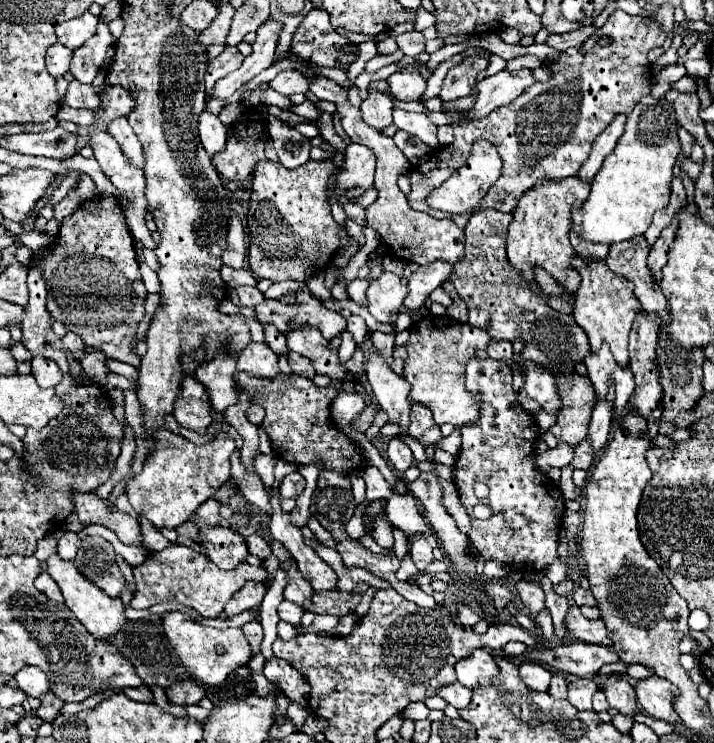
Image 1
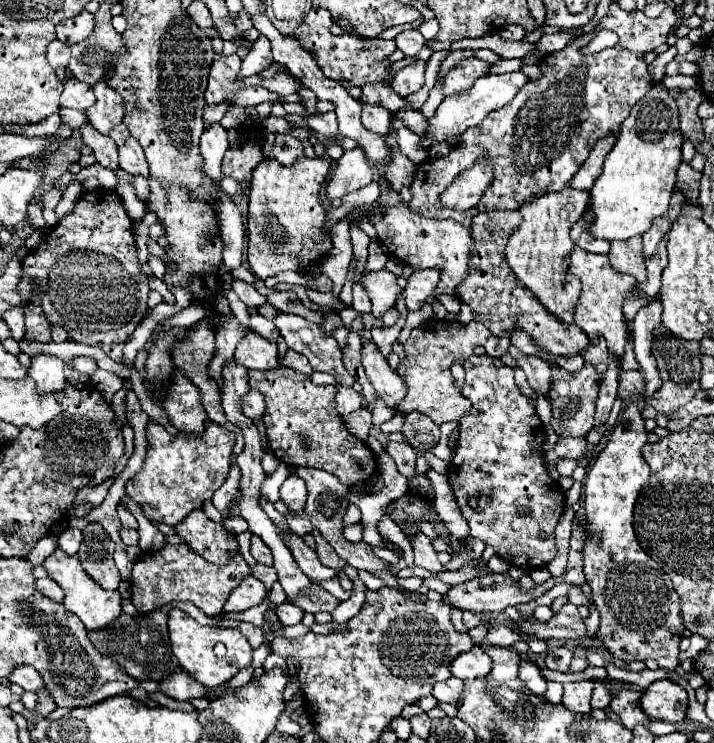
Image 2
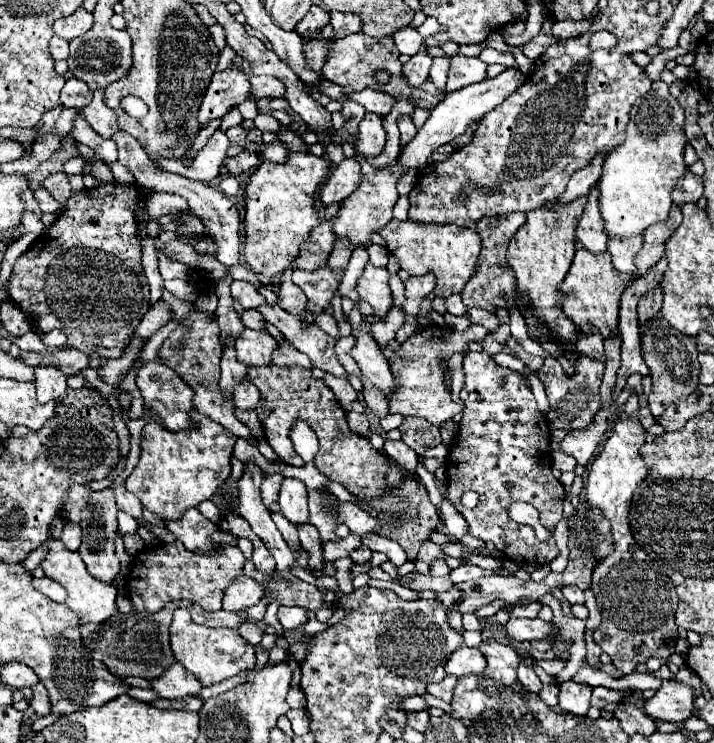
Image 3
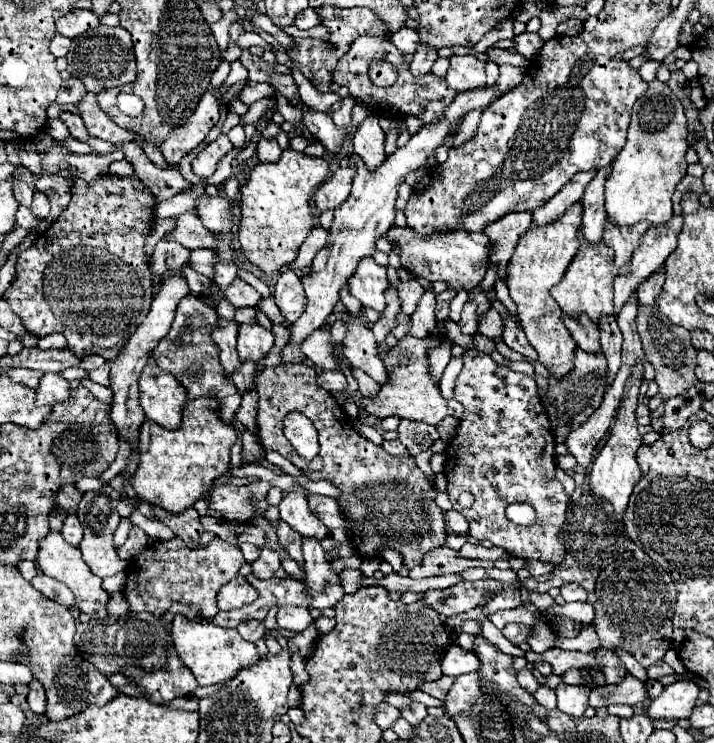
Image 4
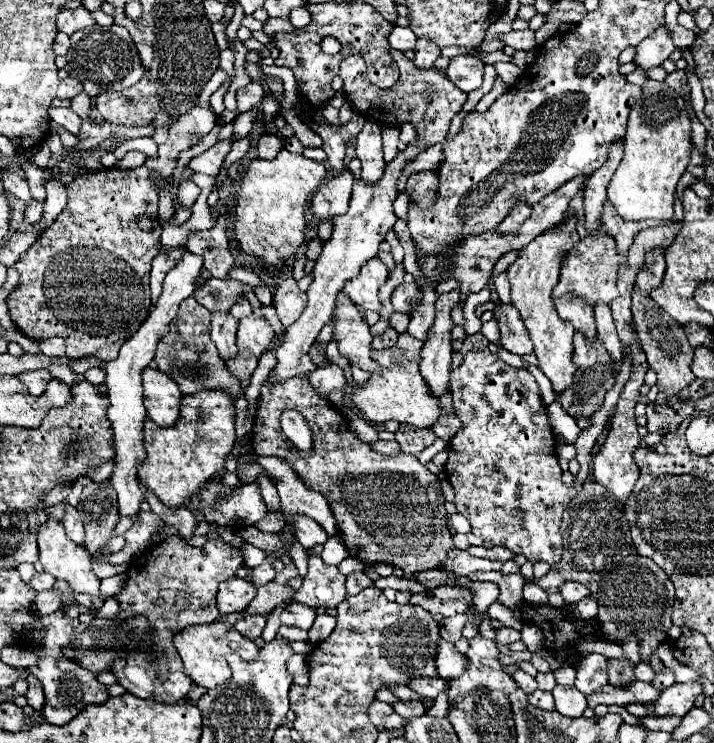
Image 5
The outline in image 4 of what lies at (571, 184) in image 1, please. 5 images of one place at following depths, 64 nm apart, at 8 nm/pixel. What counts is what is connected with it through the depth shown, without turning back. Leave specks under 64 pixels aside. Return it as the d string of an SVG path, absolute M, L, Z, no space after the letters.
M582 202L572 204L562 218L556 222L550 222L546 226L530 224L530 228L520 236L514 254L508 262L508 288L514 304L518 306L518 316L522 322L522 328L526 332L528 342L538 352L540 364L548 366L548 370L562 378L574 368L574 354L576 354L576 342L572 340L572 334L564 326L560 306L550 296L550 288L558 284L568 270L568 264L574 258L574 252L578 250L578 228L582 220Z

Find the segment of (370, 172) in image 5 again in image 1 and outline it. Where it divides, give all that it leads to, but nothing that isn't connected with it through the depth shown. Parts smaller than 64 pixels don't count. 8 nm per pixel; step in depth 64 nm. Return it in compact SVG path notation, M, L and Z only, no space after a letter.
M368 92L366 94L366 100L362 102L360 110L362 110L362 116L364 116L364 122L376 130L380 128L386 128L390 122L392 122L392 96L390 94L384 94L384 92Z

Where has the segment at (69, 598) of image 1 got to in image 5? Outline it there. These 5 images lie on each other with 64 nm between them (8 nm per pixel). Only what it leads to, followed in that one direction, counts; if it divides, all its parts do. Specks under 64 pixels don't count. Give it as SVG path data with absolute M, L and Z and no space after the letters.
M48 518L48 522L44 524L44 528L40 528L40 536L38 536L38 548L40 548L40 564L44 568L44 572L52 574L54 578L62 578L70 584L70 588L74 592L84 592L92 596L92 608L90 608L90 616L98 616L100 608L102 608L102 598L100 598L100 578L92 572L92 564L88 560L88 552L84 552L84 546L72 544L72 540L66 538L62 522Z

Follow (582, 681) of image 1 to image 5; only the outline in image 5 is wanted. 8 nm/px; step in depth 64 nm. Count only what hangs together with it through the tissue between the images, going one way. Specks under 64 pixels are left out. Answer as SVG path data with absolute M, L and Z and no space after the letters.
M556 686L552 690L554 694L554 704L556 704L556 710L564 716L570 716L570 718L578 718L582 716L582 712L588 708L586 704L586 694L582 694L580 690L576 688L566 688L566 686Z

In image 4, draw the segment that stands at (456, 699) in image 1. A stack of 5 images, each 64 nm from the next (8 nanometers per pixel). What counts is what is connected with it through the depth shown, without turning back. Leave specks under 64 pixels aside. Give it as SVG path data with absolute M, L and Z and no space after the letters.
M442 676L440 680L436 680L436 682L426 682L426 684L422 684L420 688L422 688L424 692L428 692L430 696L438 698L438 700L446 700L446 698L448 698L448 692L450 692L450 688L452 688L452 684L454 684L454 678Z

